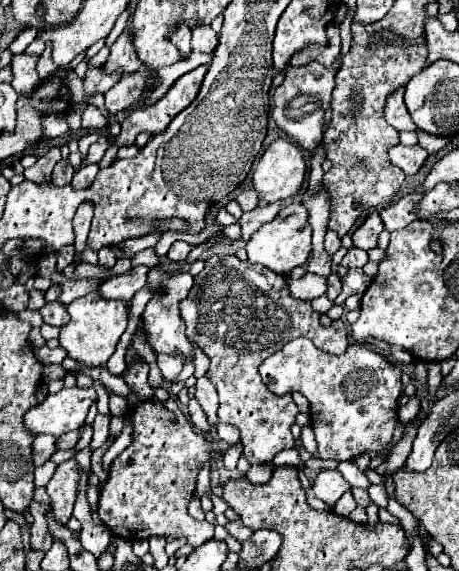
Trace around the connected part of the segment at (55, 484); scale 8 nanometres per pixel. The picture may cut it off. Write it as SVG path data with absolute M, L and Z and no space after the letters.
M74 459L56 465L56 471L46 485L46 493L50 495L51 511L58 523L66 524L72 516L72 507L76 501L76 483L78 483L78 465Z

